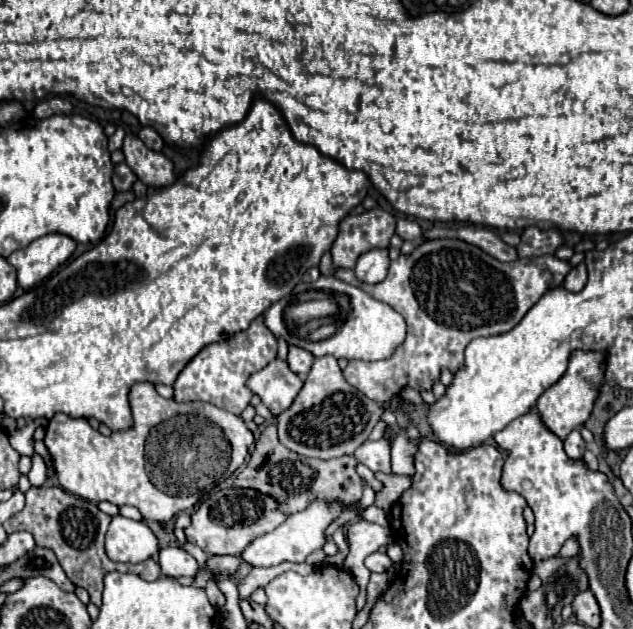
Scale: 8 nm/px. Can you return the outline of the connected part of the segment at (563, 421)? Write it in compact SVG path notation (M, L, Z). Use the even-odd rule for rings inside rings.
M574 351L570 355L570 363L566 373L562 375L562 379L558 383L554 383L550 389L546 389L538 403L536 409L540 411L546 427L556 433L558 437L566 439L570 435L570 431L578 429L580 425L584 425L584 421L588 421L594 401L600 395L602 383L604 383L604 365L608 361L608 351Z

